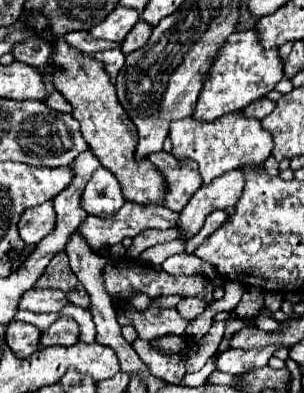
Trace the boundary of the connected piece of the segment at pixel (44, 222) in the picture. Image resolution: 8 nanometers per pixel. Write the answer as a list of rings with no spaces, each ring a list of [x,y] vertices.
[[[45,202],[25,210],[19,220],[19,234],[27,246],[35,246],[53,230],[53,204]]]

